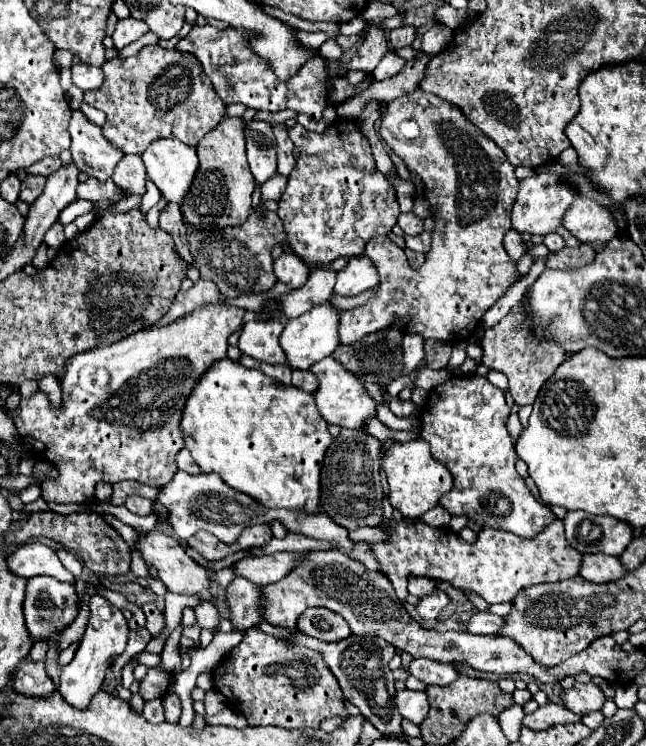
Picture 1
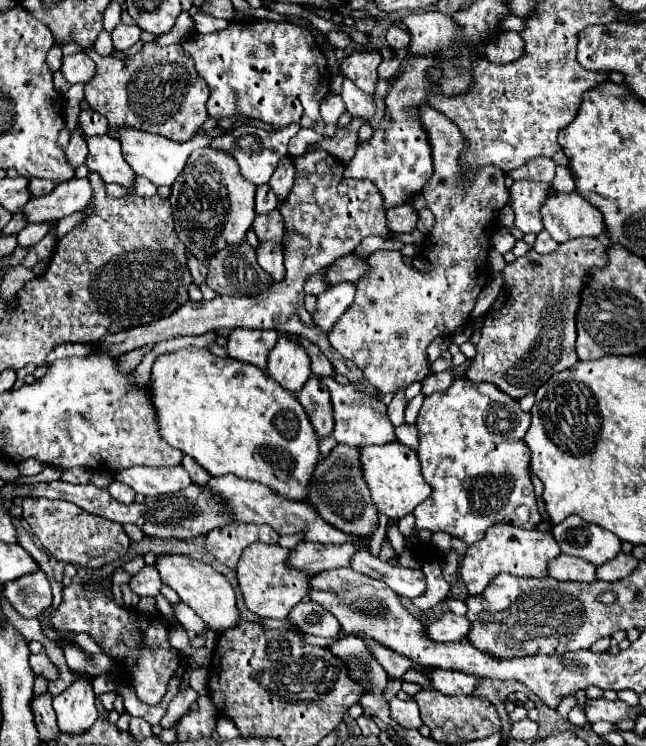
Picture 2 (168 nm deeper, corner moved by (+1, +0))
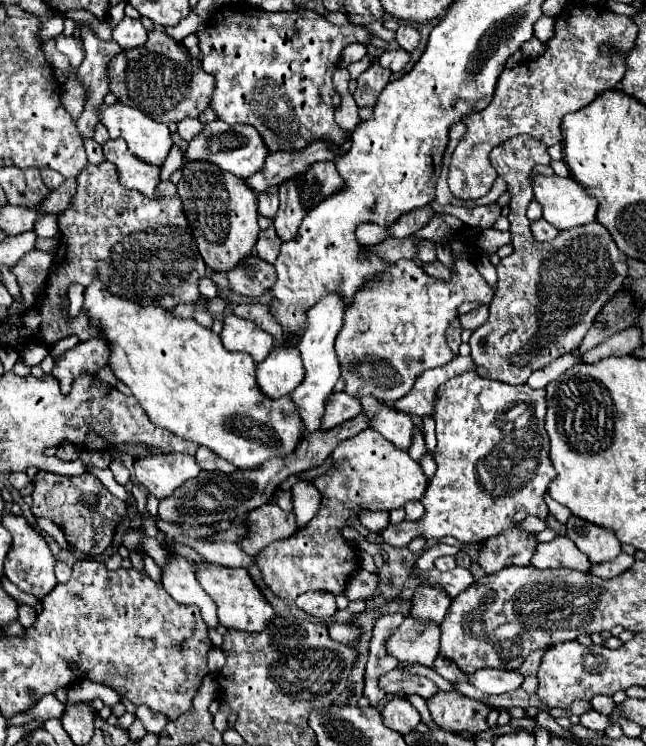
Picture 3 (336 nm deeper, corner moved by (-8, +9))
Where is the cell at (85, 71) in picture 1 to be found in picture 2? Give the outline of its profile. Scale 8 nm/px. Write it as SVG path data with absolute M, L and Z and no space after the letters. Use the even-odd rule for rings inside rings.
M85 51L63 57L63 67L61 67L63 77L73 85L73 83L89 83L95 77L95 63L89 59Z

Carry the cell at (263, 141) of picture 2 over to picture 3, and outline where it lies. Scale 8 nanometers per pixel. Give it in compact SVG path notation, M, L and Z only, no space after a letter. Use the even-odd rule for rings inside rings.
M214 120L214 122L208 122L204 126L204 130L188 142L184 158L186 158L186 162L194 162L194 160L210 162L210 164L218 166L220 170L230 172L230 174L246 180L248 176L256 174L264 166L266 154L268 154L266 144L262 142L262 138L254 130L254 126L242 126L242 124L230 126L222 120Z

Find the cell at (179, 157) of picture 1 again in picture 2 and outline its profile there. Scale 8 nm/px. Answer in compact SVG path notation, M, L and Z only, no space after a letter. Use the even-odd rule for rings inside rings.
M121 129L121 131L115 131L117 139L121 141L123 145L123 155L125 159L129 161L131 169L141 175L141 177L147 177L153 185L161 187L161 185L167 185L171 187L177 179L177 175L183 171L193 147L197 143L209 143L211 137L207 137L205 133L197 133L195 139L187 141L187 143L177 143L177 141L171 141L171 139L165 139L161 135L151 135L151 133L145 133L145 131L133 131L133 129Z

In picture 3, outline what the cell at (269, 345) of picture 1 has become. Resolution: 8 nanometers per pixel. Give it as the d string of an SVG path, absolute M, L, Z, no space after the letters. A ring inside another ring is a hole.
M228 314L224 318L220 338L226 350L246 352L254 362L262 362L262 358L266 358L266 354L270 354L270 350L274 348L274 338L268 332L234 314Z

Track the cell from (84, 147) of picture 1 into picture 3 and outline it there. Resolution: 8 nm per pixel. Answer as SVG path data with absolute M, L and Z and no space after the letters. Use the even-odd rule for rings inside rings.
M122 138L110 140L104 146L104 156L108 162L114 162L120 172L120 182L130 188L138 190L148 198L158 198L158 182L160 182L160 166L152 166L136 158L128 152L126 142Z

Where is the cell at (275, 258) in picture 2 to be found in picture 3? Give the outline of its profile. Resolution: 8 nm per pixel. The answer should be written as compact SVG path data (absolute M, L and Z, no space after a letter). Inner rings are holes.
M270 226L268 230L260 230L258 242L256 242L256 254L258 254L262 260L274 264L276 258L278 258L280 246L282 246L282 242L280 242L280 238L278 238L274 226Z

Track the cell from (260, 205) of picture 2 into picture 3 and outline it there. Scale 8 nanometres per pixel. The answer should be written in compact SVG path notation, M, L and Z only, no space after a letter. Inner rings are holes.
M262 194L262 198L258 198L258 214L264 218L274 218L276 212L278 212L278 196Z

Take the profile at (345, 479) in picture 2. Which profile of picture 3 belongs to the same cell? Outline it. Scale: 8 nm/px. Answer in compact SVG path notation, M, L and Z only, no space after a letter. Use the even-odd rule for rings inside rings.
M362 512L358 518L362 526L366 526L370 532L376 532L376 534L386 530L386 526L390 524L388 512Z

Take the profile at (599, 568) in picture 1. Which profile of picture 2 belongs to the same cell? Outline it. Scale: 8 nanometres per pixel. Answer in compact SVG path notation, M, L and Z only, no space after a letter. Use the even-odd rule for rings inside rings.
M561 553L557 559L553 559L553 563L549 563L549 575L557 581L591 583L597 579L597 565L589 563L587 559Z

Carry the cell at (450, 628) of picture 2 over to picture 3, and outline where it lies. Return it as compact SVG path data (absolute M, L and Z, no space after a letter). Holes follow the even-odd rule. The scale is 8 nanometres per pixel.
M406 616L392 636L386 638L386 652L402 664L422 664L434 668L434 658L438 656L438 634L438 624L422 624Z

